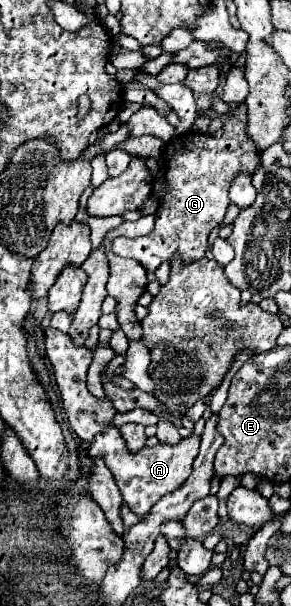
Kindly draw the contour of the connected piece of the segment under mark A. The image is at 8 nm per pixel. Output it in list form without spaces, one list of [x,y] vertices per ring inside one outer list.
[[[111,426],[98,433],[90,444],[89,455],[91,457],[102,458],[113,476],[115,482],[121,490],[123,502],[137,514],[145,516],[155,502],[159,502],[165,494],[181,488],[185,484],[185,478],[189,478],[193,460],[199,452],[199,436],[187,436],[179,444],[169,446],[169,444],[155,444],[151,448],[141,448],[139,452],[129,452],[125,446],[125,440],[121,438],[119,430]]]

